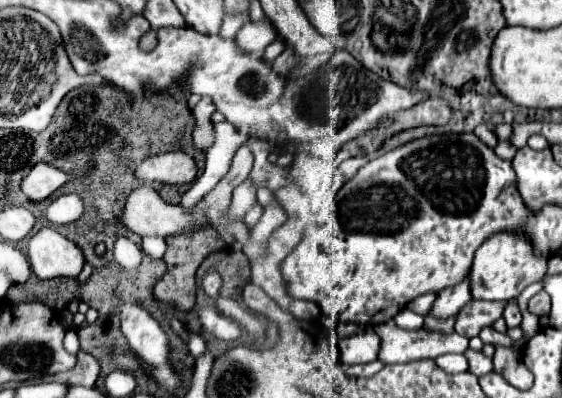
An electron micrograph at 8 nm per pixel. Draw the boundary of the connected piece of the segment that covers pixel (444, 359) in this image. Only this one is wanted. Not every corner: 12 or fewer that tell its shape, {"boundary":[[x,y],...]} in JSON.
{"boundary":[[445,354],[436,358],[442,370],[450,374],[469,368],[464,354]]}

